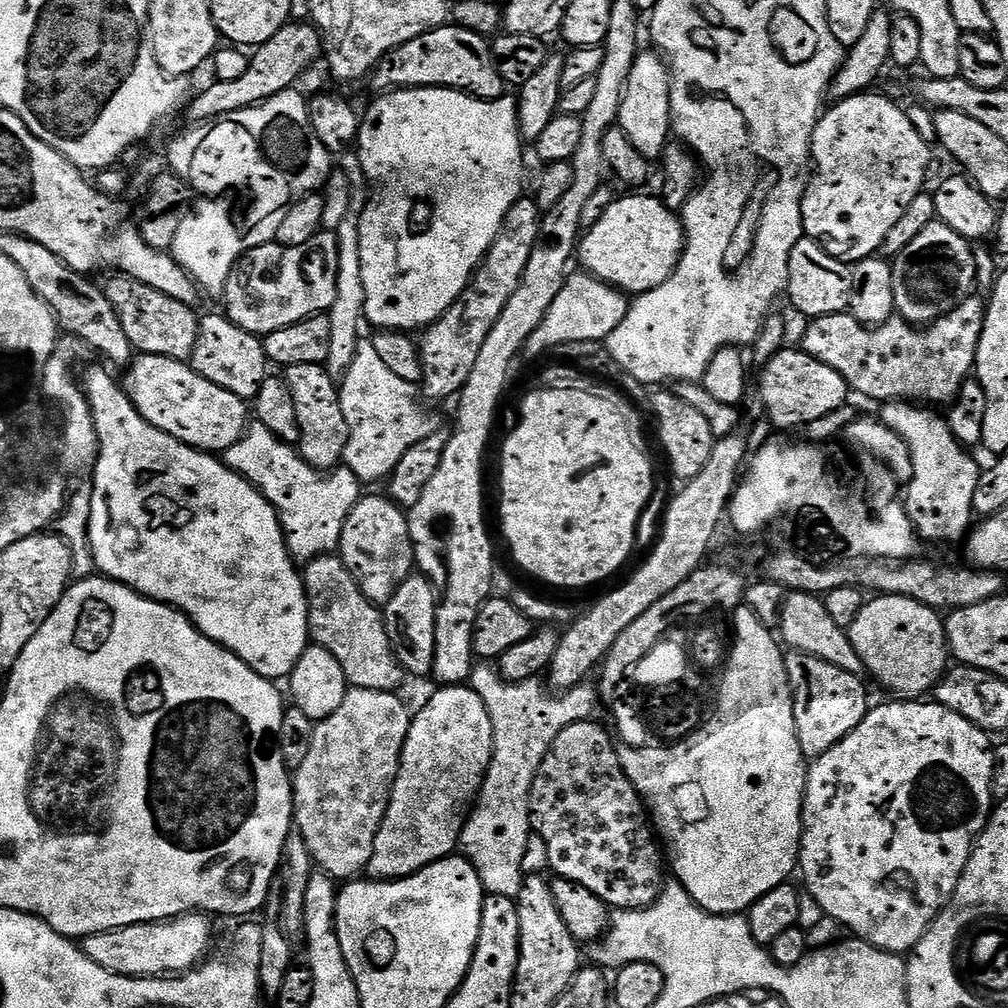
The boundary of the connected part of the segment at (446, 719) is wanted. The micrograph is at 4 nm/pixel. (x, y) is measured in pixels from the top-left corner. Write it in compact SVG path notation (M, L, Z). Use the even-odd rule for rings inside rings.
M440 686L437 689L437 692L425 702L424 709L412 716L412 724L408 727L408 737L400 755L400 769L392 787L392 798L388 801L388 809L384 815L384 820L380 824L378 834L374 838L374 854L370 858L366 869L367 875L375 878L377 881L403 880L404 877L413 876L426 866L430 866L435 860L442 860L445 856L451 856L457 851L460 842L460 831L464 828L464 821L469 815L474 801L477 799L484 777L492 761L492 719L488 713L488 707L482 702L480 695L471 686Z

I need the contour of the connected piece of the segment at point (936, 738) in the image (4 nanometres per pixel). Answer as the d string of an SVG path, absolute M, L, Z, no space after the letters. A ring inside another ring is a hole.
M900 700L896 704L880 704L869 707L866 718L842 742L835 744L826 754L811 761L808 769L808 785L804 791L804 833L800 836L799 875L804 875L803 887L816 899L820 912L848 928L853 937L881 948L883 952L911 953L916 943L928 933L936 917L948 907L958 882L966 870L966 862L972 857L972 849L980 832L988 825L994 811L992 799L992 749L989 733L974 726L962 714L935 702Z

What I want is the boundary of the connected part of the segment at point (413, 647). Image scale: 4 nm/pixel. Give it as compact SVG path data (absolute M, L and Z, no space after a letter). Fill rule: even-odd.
M416 576L403 582L395 595L385 605L384 617L388 636L391 639L396 657L412 677L432 673L436 653L436 609L438 594L428 578Z

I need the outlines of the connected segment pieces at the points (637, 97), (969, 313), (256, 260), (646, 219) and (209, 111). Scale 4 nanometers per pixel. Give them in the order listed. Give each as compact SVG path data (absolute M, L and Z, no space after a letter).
M641 51L634 62L634 70L630 70L630 78L626 82L624 97L620 103L618 127L624 131L626 138L630 138L630 143L633 144L634 150L638 150L638 154L645 156L649 162L656 162L663 157L664 150L670 143L670 133L672 132L672 103L670 102L672 77L663 55L659 51L651 51Z
M973 294L950 310L950 314L927 326L917 326L899 318L869 326L849 311L835 312L807 321L802 351L838 370L849 389L868 400L948 406L959 396L964 381L973 375L985 311L985 301Z
M321 230L310 242L302 246L284 247L275 242L259 245L250 249L232 267L230 278L224 287L223 311L233 324L242 330L261 338L269 336L274 330L294 326L311 316L327 313L334 306L338 290L338 242L331 231Z
M628 194L613 199L612 204L598 222L592 224L587 231L581 235L578 245L578 264L583 271L590 276L596 276L603 284L609 284L611 288L619 288L625 294L639 294L649 292L670 274L676 272L680 265L680 255L684 252L684 226L681 217L673 209L664 205L663 199L652 196L636 196L640 194Z
M289 22L274 34L266 43L259 45L251 53L246 74L242 78L234 78L234 82L212 82L205 92L200 92L192 100L188 108L189 125L199 126L205 122L215 122L222 116L232 112L240 112L243 108L263 104L265 100L293 87L296 79L322 56L322 33L311 22Z

